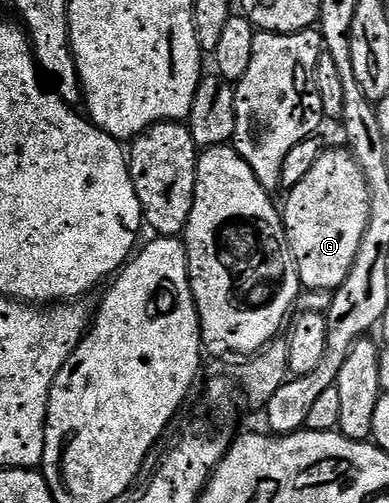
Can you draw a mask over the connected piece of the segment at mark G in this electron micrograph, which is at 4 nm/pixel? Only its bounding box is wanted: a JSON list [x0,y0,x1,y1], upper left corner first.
[282,149,370,292]

